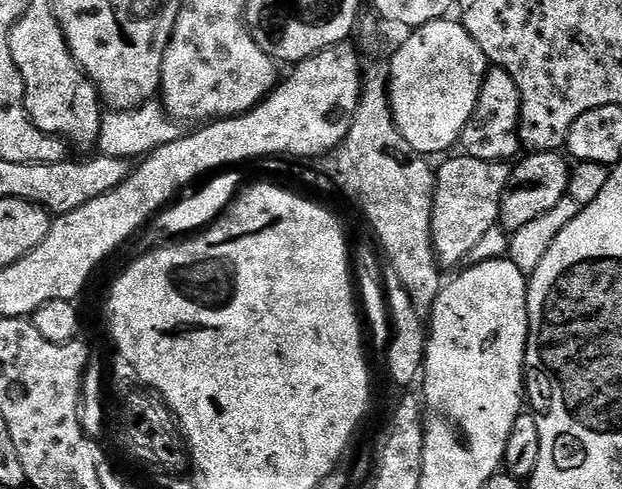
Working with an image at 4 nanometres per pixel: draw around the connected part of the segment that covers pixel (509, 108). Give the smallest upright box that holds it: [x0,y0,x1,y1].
[458,67,521,162]

